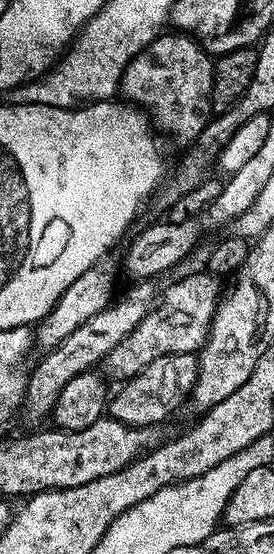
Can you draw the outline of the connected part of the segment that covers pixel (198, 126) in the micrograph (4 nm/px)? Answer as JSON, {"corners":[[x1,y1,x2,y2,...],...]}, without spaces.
{"corners":[[166,31,152,42,136,59,128,63,122,76,120,93,129,104,138,106,150,118,159,134,167,133,174,141,197,142,198,136,204,131,206,122,212,116,212,83,214,82,215,58,207,53,193,36,181,31]]}

